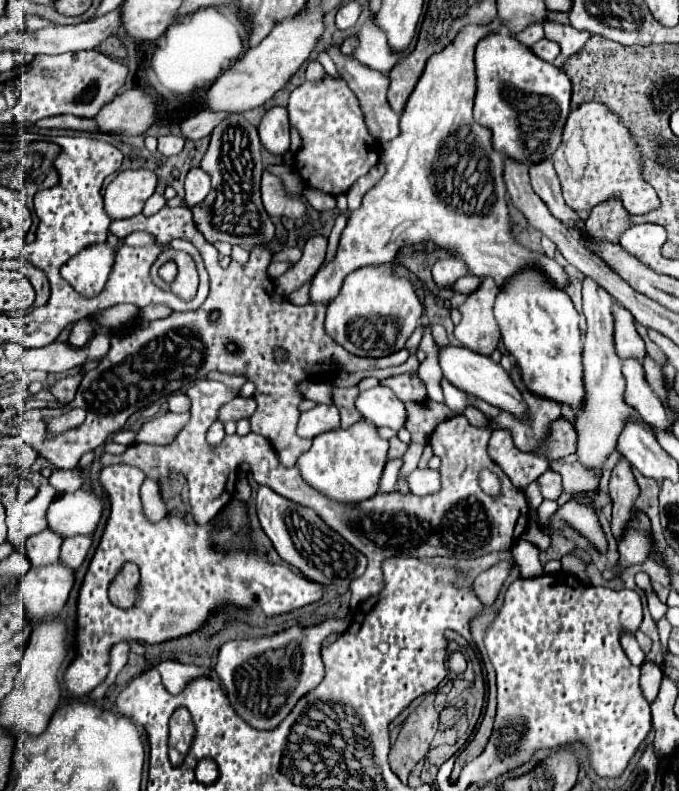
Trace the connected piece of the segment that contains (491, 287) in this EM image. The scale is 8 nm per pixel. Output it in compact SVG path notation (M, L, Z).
M484 278L480 288L458 308L462 312L462 320L454 328L454 336L462 346L484 356L490 356L500 342L500 330L492 312L498 290L500 288L492 278Z

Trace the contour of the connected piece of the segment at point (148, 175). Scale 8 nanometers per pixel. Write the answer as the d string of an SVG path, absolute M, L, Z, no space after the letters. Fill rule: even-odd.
M124 170L104 188L104 210L110 220L132 218L142 212L144 202L154 194L156 174L152 170Z

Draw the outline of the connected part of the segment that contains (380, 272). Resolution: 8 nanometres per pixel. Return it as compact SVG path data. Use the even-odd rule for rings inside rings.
M364 266L346 276L340 294L328 304L326 334L354 356L388 356L410 338L420 326L422 302L406 278L392 276L392 266Z

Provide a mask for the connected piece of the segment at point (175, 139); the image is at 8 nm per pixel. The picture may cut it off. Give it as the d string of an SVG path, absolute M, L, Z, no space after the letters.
M160 136L158 138L158 152L162 156L174 156L174 154L180 154L184 146L184 138L182 136Z

